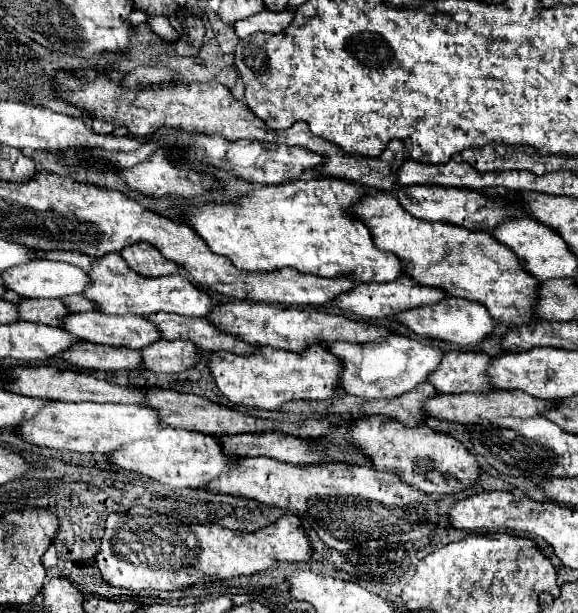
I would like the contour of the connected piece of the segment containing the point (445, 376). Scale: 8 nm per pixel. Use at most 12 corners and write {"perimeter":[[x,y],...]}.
{"perimeter":[[446,352],[428,382],[440,394],[488,392],[482,352]]}

